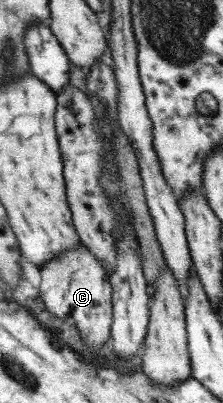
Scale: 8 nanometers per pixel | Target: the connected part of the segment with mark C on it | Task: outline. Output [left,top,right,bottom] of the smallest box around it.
[39,243,114,360]

